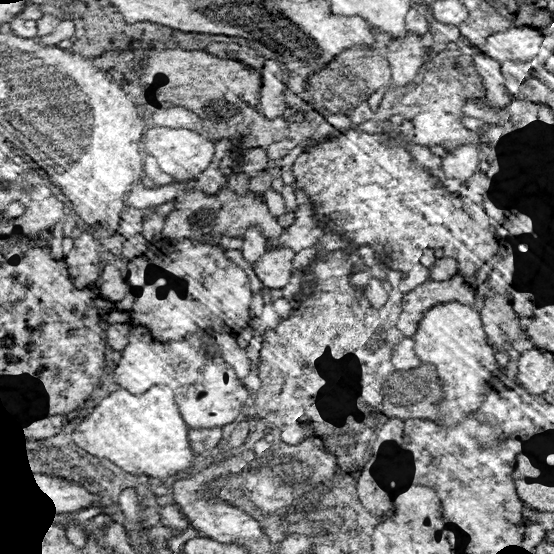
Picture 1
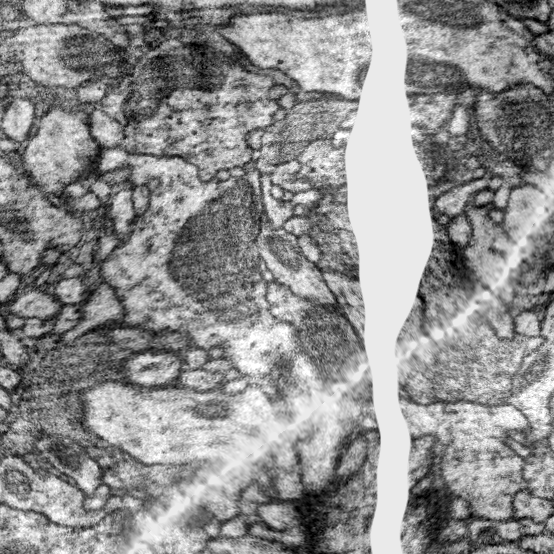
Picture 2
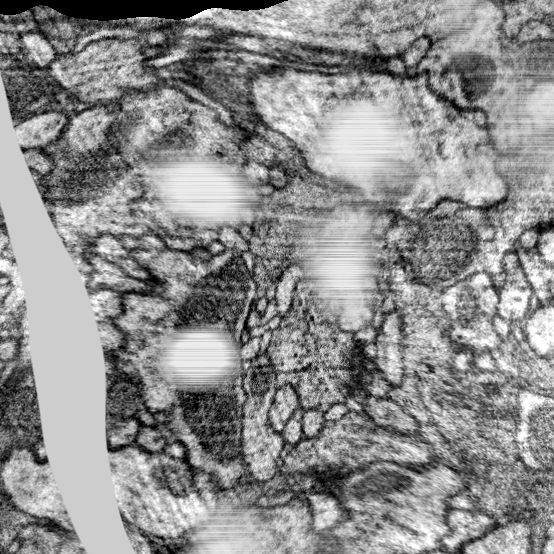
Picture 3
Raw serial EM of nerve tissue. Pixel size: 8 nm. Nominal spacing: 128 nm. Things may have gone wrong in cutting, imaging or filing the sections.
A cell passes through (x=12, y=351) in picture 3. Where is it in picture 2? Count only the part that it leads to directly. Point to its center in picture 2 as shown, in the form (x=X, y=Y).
(x=69, y=290)

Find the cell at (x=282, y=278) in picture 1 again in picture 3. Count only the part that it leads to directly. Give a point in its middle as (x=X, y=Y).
(x=261, y=381)

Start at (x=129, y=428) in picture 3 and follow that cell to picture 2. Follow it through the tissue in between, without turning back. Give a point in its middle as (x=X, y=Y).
(x=151, y=370)

